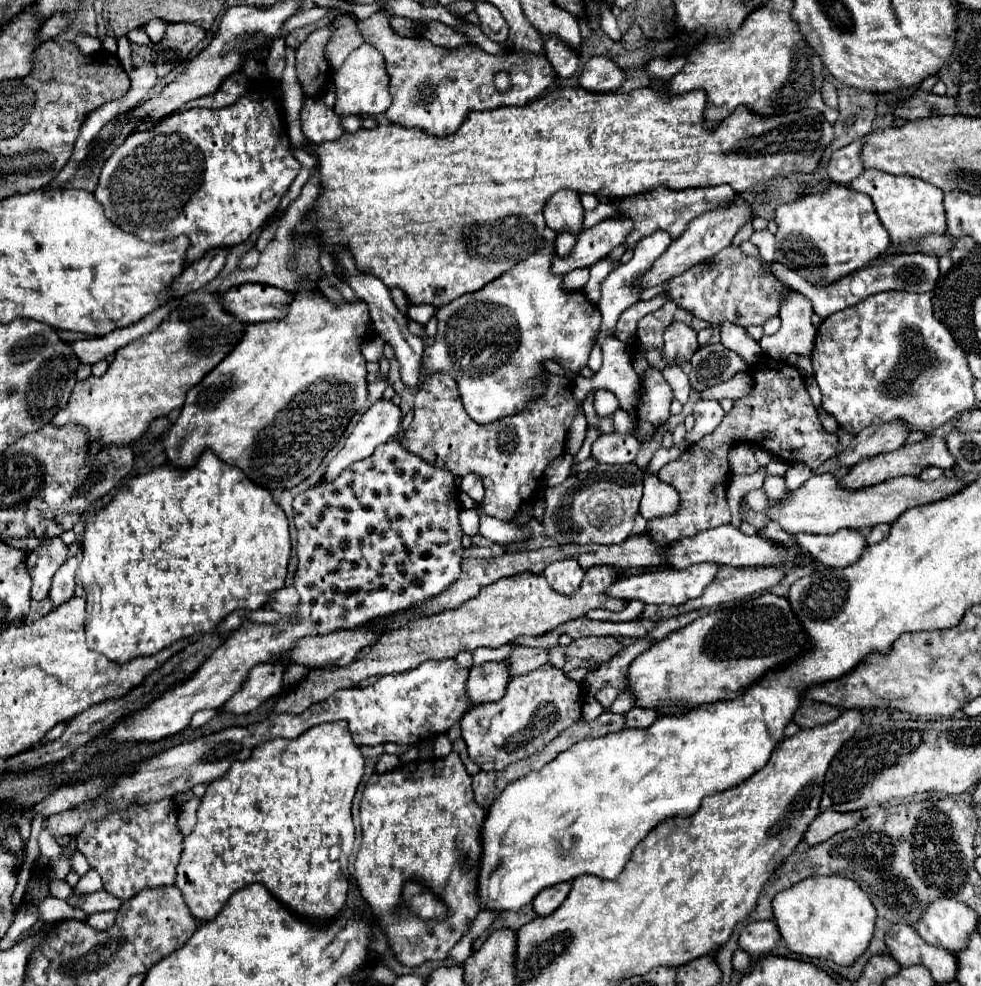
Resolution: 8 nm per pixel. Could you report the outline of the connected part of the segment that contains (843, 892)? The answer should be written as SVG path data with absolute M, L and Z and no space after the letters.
M840 875L806 877L772 901L774 923L792 953L816 959L830 959L836 965L852 965L872 939L876 909L868 895L852 881Z

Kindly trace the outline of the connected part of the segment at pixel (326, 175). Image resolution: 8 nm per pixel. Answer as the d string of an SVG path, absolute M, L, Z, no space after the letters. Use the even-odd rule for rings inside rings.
M564 87L564 89L554 89L552 93L524 105L524 107L498 107L492 111L472 111L460 125L460 129L448 137L432 137L422 133L420 129L406 129L400 125L376 125L374 129L358 129L356 133L344 131L340 139L336 141L326 141L324 145L314 145L306 143L304 151L314 155L318 159L318 169L320 169L320 197L314 201L310 213L302 219L300 225L292 231L296 239L304 239L306 235L314 235L316 243L324 247L324 251L332 257L336 265L336 275L344 281L344 269L338 261L338 247L346 247L352 253L352 259L356 261L356 267L364 275L374 275L388 289L402 289L404 295L410 299L410 303L420 305L428 303L434 307L442 307L456 297L464 293L472 293L476 289L482 289L486 283L494 281L502 273L506 273L510 267L514 267L518 261L524 261L526 257L534 255L538 251L536 245L542 243L542 231L546 227L542 211L546 201L560 189L574 189L578 193L592 193L598 199L620 199L620 197L630 197L638 193L652 191L656 187L668 187L668 189L688 189L688 187L716 187L716 185L730 185L736 193L750 191L756 185L764 185L774 177L786 177L792 173L814 173L816 167L820 165L820 159L824 155L824 149L830 145L834 137L832 125L824 119L820 111L812 109L802 109L796 113L788 115L778 115L778 117L760 117L754 113L748 113L748 109L738 107L728 119L722 121L722 125L714 131L704 129L702 113L704 113L704 101L706 95L702 91L688 91L678 97L666 97L658 95L654 89L644 87L636 89L626 95L608 95L608 93L590 93L582 87Z

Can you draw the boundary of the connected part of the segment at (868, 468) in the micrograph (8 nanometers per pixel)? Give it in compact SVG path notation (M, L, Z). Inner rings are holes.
M928 435L924 441L920 443L914 443L914 445L908 445L908 447L902 447L898 451L892 451L892 453L884 453L884 455L876 455L876 457L868 457L868 459L862 459L858 465L854 465L846 477L840 479L840 485L844 485L844 489L862 489L862 487L868 487L868 485L878 485L880 481L888 481L892 477L900 477L900 475L912 475L912 477L918 477L922 473L922 469L930 467L930 465L936 465L940 469L948 469L952 467L952 455L948 453L948 447L946 447L946 441L942 437L934 437L934 435Z

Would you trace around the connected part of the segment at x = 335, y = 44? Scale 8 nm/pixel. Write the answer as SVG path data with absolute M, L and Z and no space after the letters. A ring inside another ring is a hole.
M340 15L338 27L336 27L336 31L332 33L332 39L326 45L326 59L330 61L332 69L338 69L344 63L344 59L354 49L358 49L362 43L364 43L364 37L358 31L356 23L350 17Z

